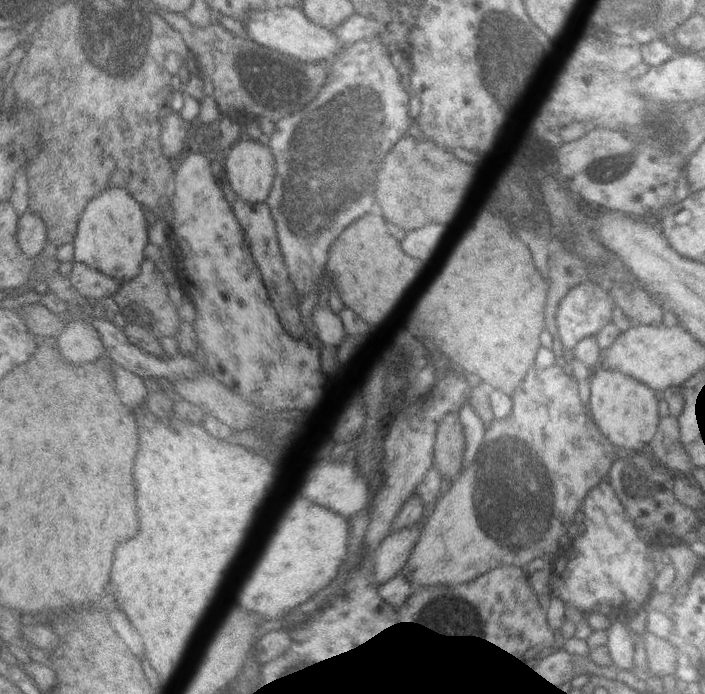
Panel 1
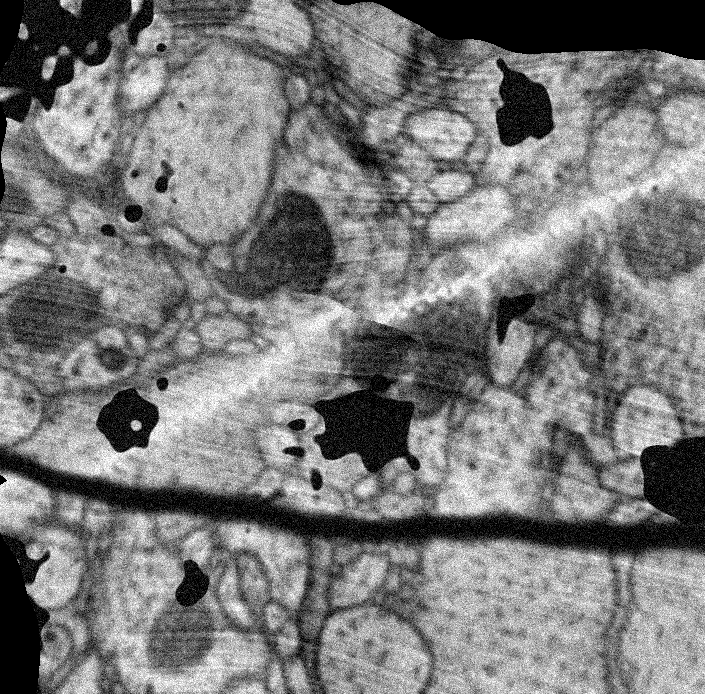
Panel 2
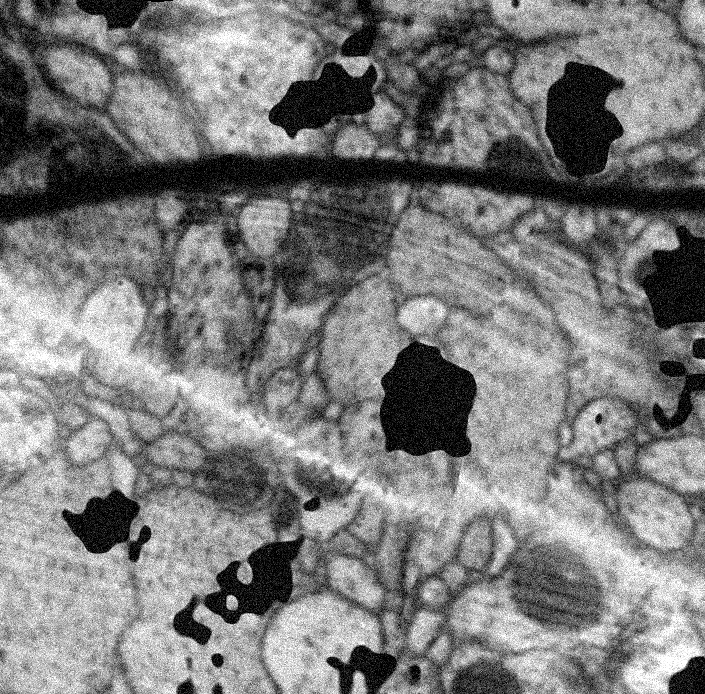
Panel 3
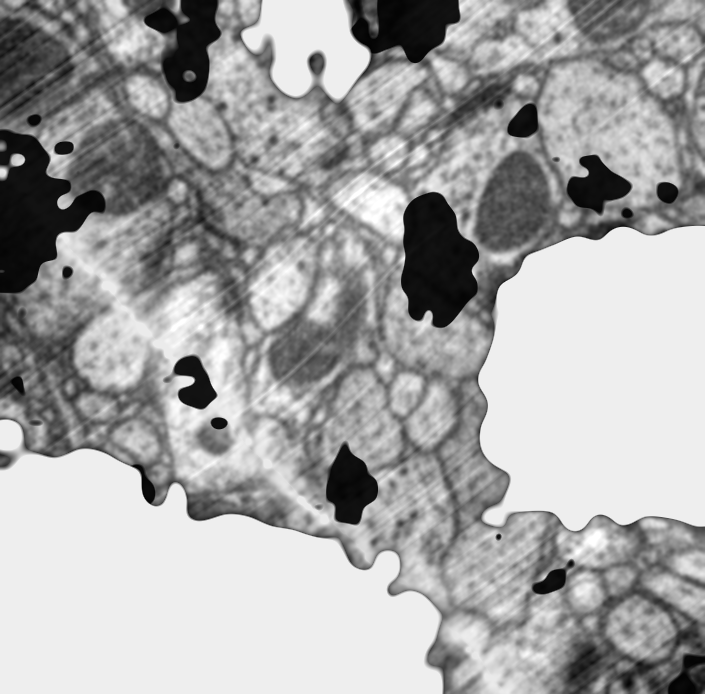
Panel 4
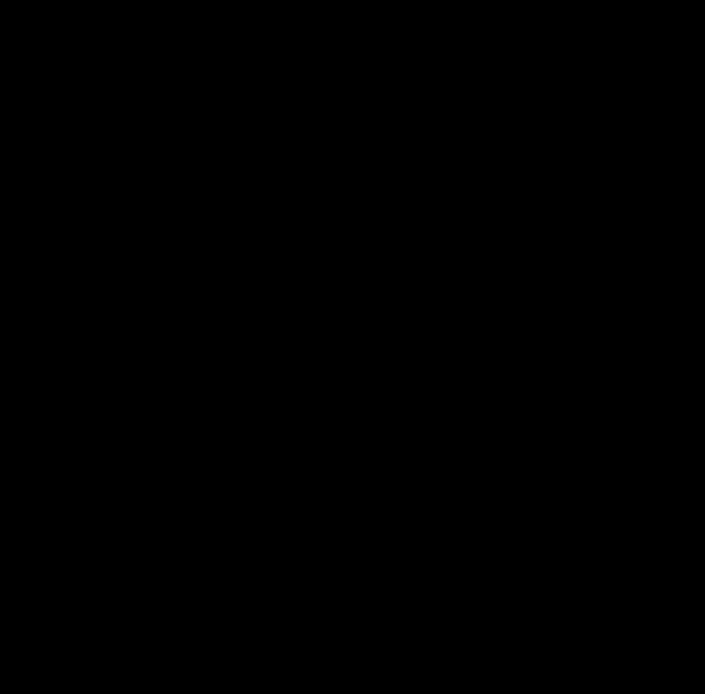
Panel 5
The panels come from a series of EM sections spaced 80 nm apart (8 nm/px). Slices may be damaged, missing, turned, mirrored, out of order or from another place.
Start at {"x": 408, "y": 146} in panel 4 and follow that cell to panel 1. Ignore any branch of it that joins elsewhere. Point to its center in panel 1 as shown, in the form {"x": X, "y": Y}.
{"x": 330, "y": 10}

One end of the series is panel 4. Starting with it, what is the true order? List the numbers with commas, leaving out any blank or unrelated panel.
4, 2, 3, 1

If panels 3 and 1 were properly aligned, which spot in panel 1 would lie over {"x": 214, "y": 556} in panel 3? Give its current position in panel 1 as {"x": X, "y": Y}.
{"x": 237, "y": 506}

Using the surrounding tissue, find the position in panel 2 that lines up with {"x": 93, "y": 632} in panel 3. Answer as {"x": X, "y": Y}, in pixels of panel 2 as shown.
{"x": 662, "y": 684}

